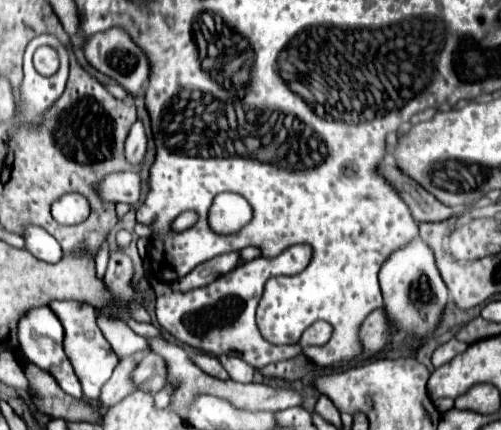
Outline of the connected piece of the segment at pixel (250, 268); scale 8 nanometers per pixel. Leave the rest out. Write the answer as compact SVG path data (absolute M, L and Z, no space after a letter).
M293 245L287 247L277 257L259 257L249 263L237 265L231 273L225 277L219 277L211 285L191 289L187 293L179 293L171 289L169 283L162 282L156 278L151 279L151 287L157 293L157 321L159 325L171 333L175 339L213 355L237 355L255 369L263 369L269 363L293 359L303 353L309 345L325 345L331 337L331 325L325 321L313 323L301 337L297 345L273 345L265 341L257 329L255 323L255 309L263 295L265 283L275 275L297 275L301 273L307 263L311 261L311 247L309 245Z

